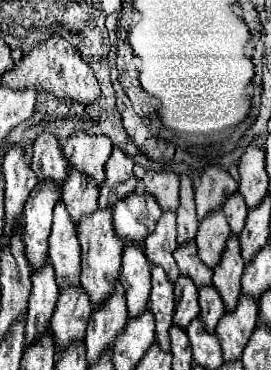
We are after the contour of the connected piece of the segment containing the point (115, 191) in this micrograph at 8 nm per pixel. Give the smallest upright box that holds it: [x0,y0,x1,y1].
[100,147,136,207]

